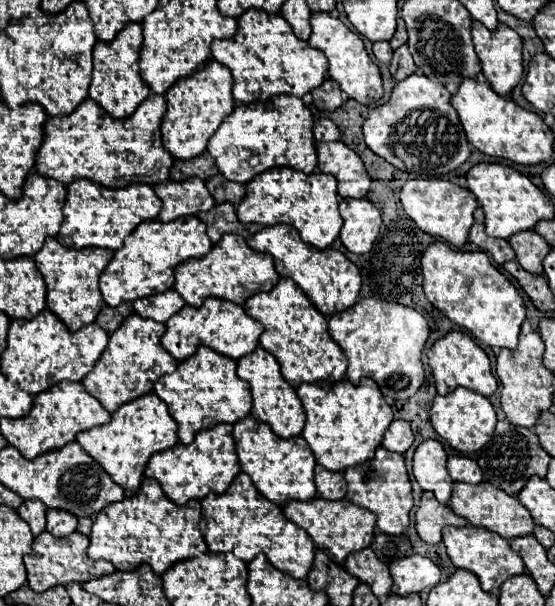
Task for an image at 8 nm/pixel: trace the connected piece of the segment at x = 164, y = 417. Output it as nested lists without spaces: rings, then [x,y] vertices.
[[[146,393],[130,403],[124,403],[118,411],[114,411],[110,423],[82,431],[76,437],[76,441],[92,459],[96,459],[102,465],[102,469],[122,489],[138,491],[150,455],[174,447],[178,443],[178,435],[176,421],[170,417],[168,407],[160,401],[158,395]]]

